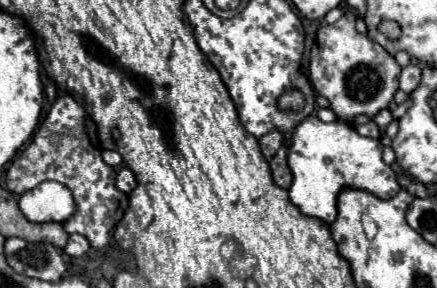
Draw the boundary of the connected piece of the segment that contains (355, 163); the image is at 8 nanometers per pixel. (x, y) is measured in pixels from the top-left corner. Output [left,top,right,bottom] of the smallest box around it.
[287,114,401,224]

